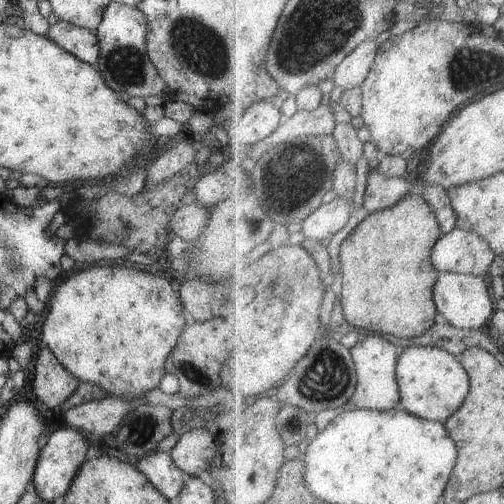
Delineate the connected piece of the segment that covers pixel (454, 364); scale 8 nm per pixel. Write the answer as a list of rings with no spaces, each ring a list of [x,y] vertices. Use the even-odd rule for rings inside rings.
[[[414,346],[399,356],[399,384],[403,393],[400,408],[430,421],[446,423],[471,396],[471,374],[459,356],[439,347]]]

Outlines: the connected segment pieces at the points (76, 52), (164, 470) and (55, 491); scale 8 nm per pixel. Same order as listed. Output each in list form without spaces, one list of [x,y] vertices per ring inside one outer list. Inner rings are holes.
[[[60,20],[49,27],[47,38],[84,63],[92,67],[97,64],[100,57],[99,45],[91,31]]]
[[[160,450],[137,460],[135,466],[168,501],[178,497],[190,479],[176,466],[169,454]]]
[[[69,426],[60,428],[56,432],[52,432],[50,436],[44,437],[41,444],[40,457],[38,458],[37,466],[33,475],[34,489],[42,501],[59,502],[68,492],[70,484],[74,481],[80,466],[85,462],[86,452],[90,448],[90,437],[84,437],[82,434]]]

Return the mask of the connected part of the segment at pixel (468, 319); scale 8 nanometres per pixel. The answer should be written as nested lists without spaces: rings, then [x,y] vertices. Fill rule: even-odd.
[[[439,272],[439,282],[435,287],[435,300],[439,312],[445,315],[447,320],[460,329],[480,329],[497,312],[497,302],[492,300],[493,292],[490,292],[488,284],[491,279],[484,275],[466,275],[454,272]]]

